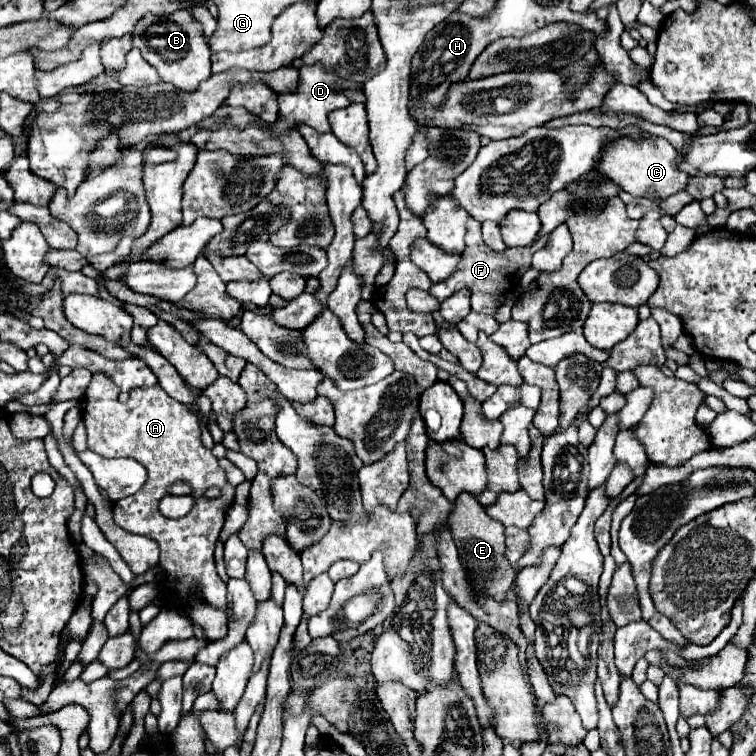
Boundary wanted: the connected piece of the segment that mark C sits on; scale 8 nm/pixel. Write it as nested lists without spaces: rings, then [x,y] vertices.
[[[664,138],[644,140],[644,144],[636,144],[634,140],[620,140],[620,144],[612,144],[608,152],[604,152],[604,160],[600,160],[600,172],[606,174],[610,180],[616,180],[620,188],[632,196],[646,198],[648,194],[664,200],[672,194],[678,194],[688,184],[688,174],[678,168],[684,162],[684,156],[676,152],[676,148]]]

